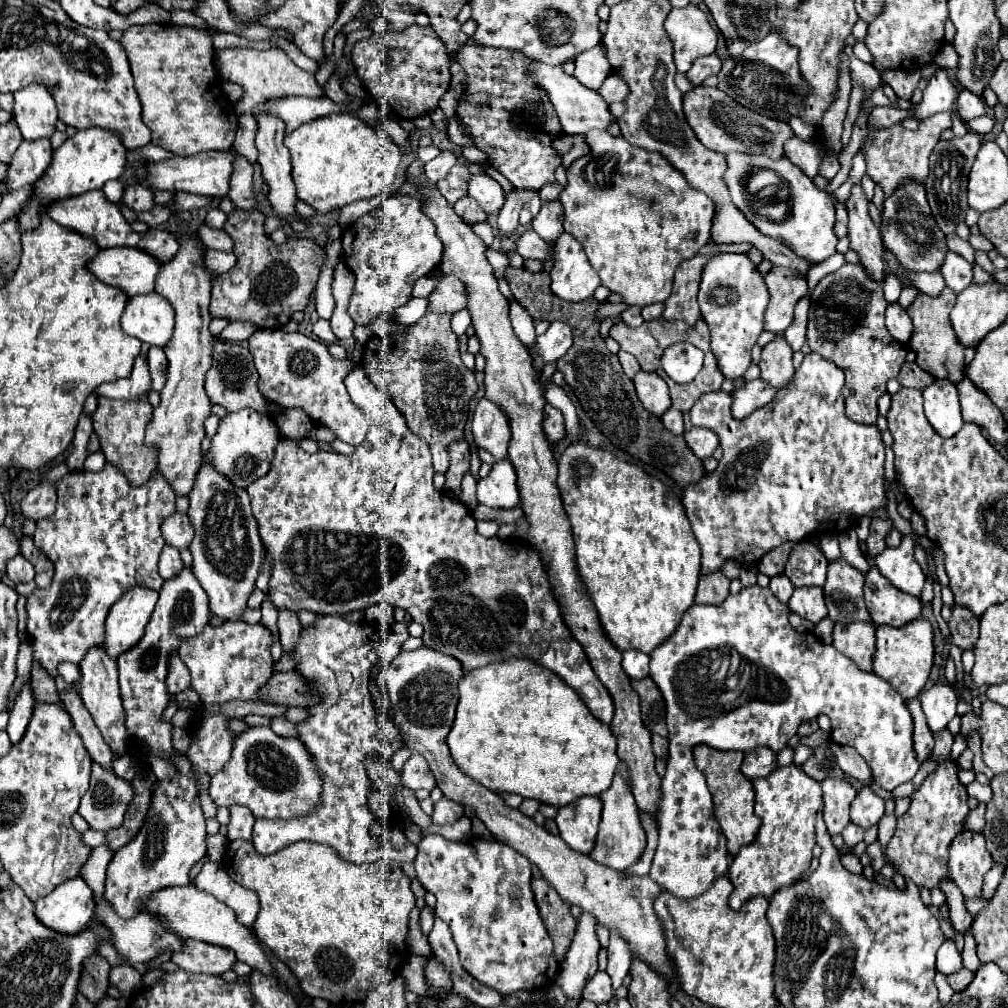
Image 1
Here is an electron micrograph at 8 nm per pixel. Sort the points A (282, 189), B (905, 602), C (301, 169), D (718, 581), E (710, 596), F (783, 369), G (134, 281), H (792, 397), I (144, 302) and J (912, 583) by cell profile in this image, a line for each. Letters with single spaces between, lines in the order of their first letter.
A
B
C
D E
F
G
H
I
J

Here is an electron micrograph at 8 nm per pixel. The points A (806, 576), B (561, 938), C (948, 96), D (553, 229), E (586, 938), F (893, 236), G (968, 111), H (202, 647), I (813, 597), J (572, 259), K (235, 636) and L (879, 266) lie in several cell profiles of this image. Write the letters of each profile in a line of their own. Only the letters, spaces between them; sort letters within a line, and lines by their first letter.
A
B
C
D
E
F
G
H K
I
J
L

